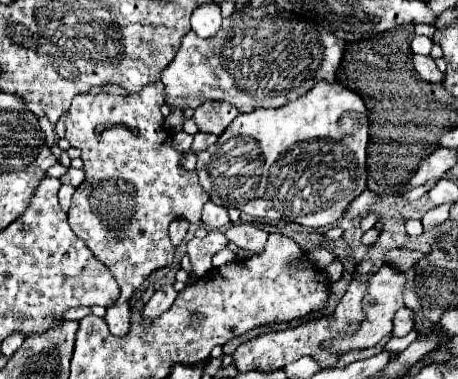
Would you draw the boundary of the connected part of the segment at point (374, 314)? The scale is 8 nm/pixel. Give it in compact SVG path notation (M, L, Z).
M383 263L383 267L377 273L373 273L371 279L369 279L369 293L365 295L367 299L363 301L363 309L365 309L367 317L361 323L359 331L355 335L351 335L351 337L345 335L345 337L339 337L337 341L323 343L323 347L331 349L331 351L339 351L339 353L349 353L349 351L363 351L363 349L369 349L369 347L377 345L385 335L391 333L395 311L399 311L401 307L405 307L405 303L403 303L405 283L407 283L407 279L405 279L403 271L399 271L391 263Z

